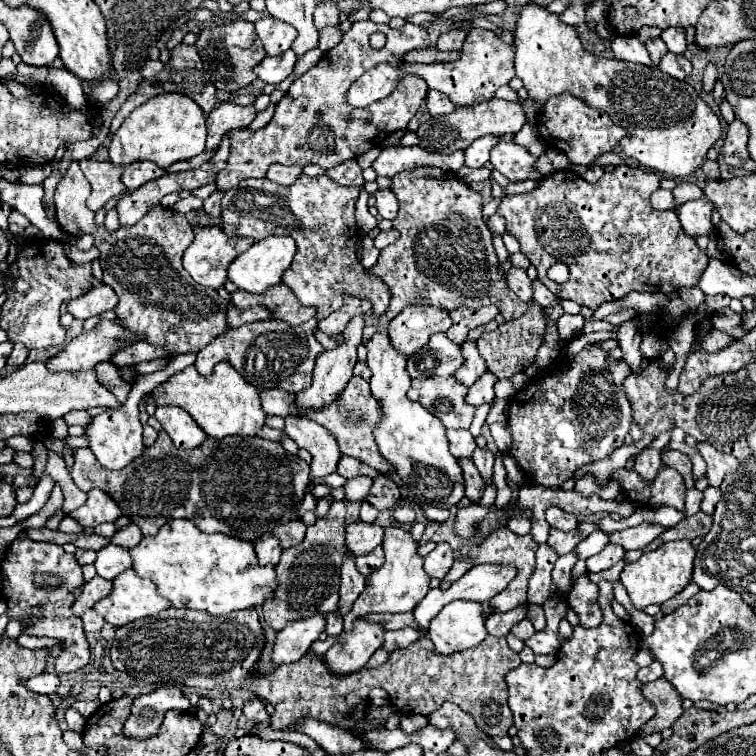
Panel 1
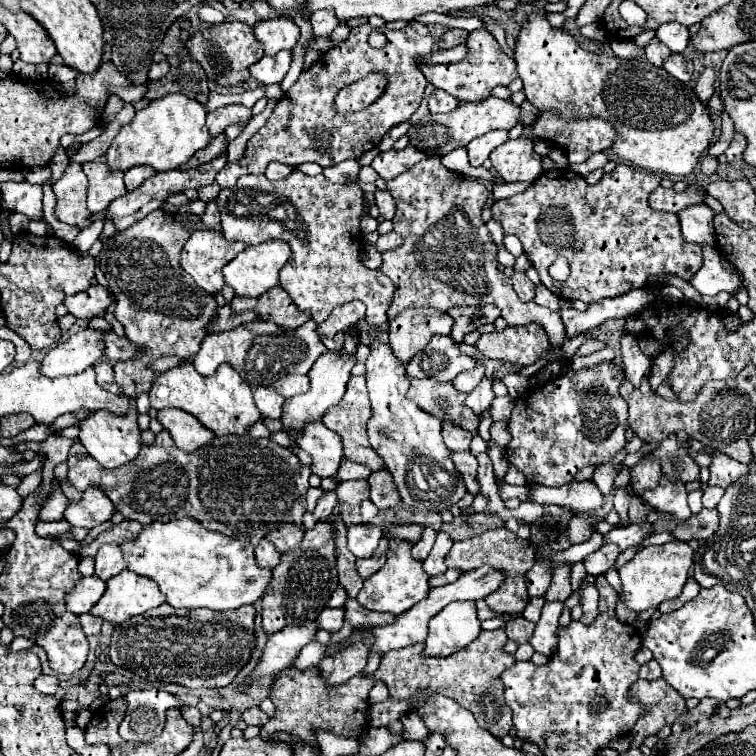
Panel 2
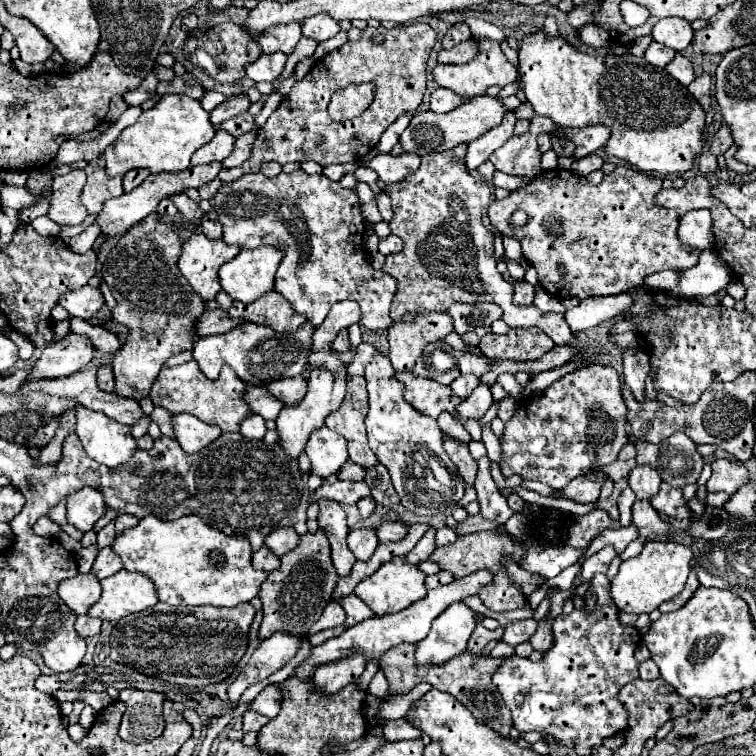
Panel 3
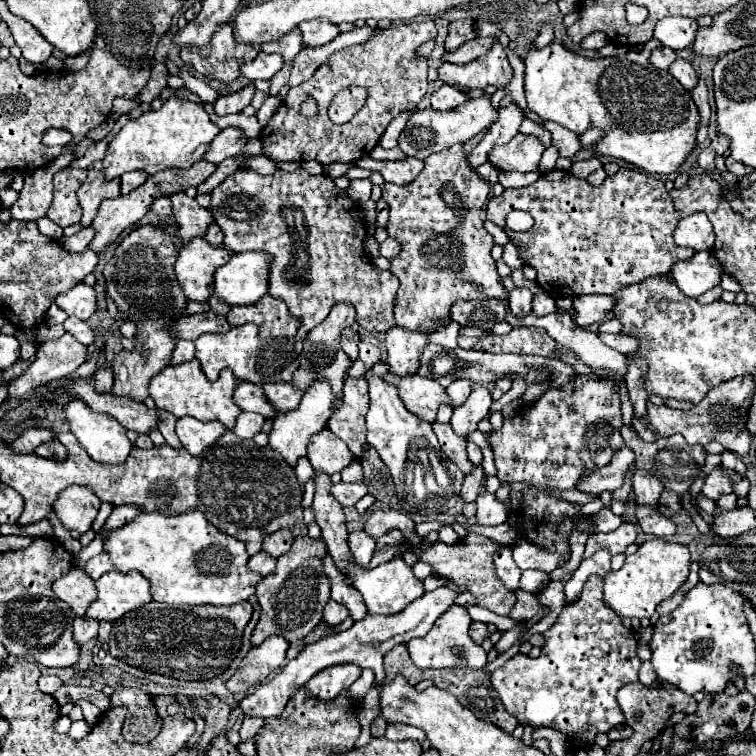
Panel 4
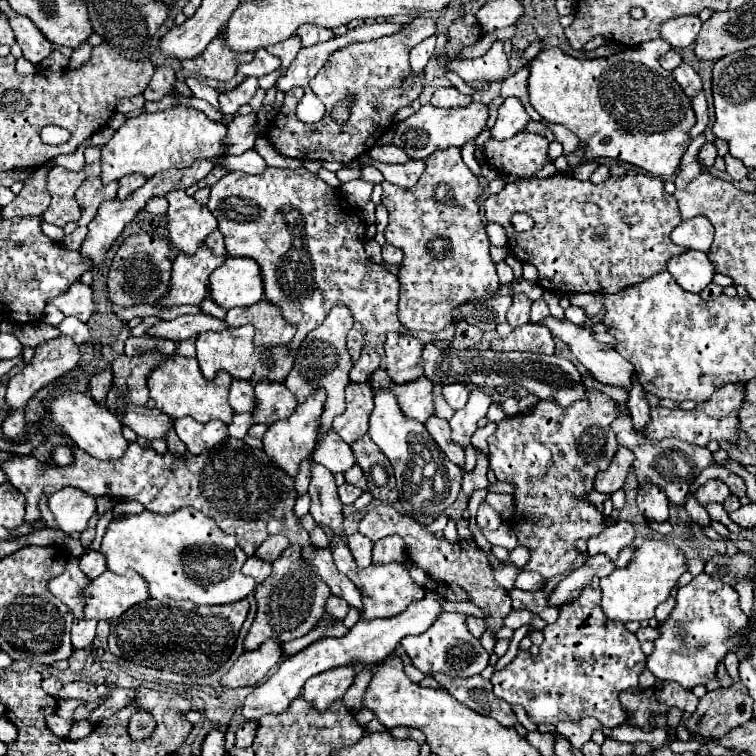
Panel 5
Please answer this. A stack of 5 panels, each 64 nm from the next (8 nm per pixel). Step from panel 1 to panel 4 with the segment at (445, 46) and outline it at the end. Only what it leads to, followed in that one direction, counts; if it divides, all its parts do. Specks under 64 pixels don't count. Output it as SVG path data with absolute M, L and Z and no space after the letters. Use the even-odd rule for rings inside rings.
M466 18L466 20L454 20L454 22L450 24L450 30L448 30L446 50L448 50L448 52L454 52L458 46L470 42L472 38L476 38L476 32L474 32L474 20L472 20L472 18Z

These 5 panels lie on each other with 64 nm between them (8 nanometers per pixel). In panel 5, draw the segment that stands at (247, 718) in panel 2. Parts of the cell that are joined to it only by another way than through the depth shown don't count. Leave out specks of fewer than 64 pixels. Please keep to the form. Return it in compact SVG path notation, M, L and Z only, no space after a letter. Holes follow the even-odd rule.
M248 720L248 722L242 722L240 728L236 730L236 748L250 748L252 746L252 740L254 740L254 734L256 734L256 720Z

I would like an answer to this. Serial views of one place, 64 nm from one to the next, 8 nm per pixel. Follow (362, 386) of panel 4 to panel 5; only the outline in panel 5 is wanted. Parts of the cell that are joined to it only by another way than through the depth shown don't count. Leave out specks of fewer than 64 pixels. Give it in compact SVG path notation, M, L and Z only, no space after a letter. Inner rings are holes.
M348 384L346 388L346 412L336 416L332 428L348 444L362 438L368 432L368 416L372 414L372 390L368 384Z

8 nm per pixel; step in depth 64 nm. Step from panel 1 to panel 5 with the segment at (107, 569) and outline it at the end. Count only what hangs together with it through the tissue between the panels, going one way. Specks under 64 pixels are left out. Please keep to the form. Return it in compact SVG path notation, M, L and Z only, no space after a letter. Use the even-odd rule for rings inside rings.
M86 550L80 556L80 570L88 576L88 578L96 578L102 572L106 572L106 560L98 550Z

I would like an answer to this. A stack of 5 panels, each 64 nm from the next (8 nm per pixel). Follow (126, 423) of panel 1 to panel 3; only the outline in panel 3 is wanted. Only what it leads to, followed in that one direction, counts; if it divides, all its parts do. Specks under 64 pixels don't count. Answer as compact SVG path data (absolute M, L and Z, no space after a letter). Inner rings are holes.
M76 406L76 436L80 438L86 454L108 466L116 468L130 460L136 450L136 442L130 436L130 428L108 418L106 414Z

